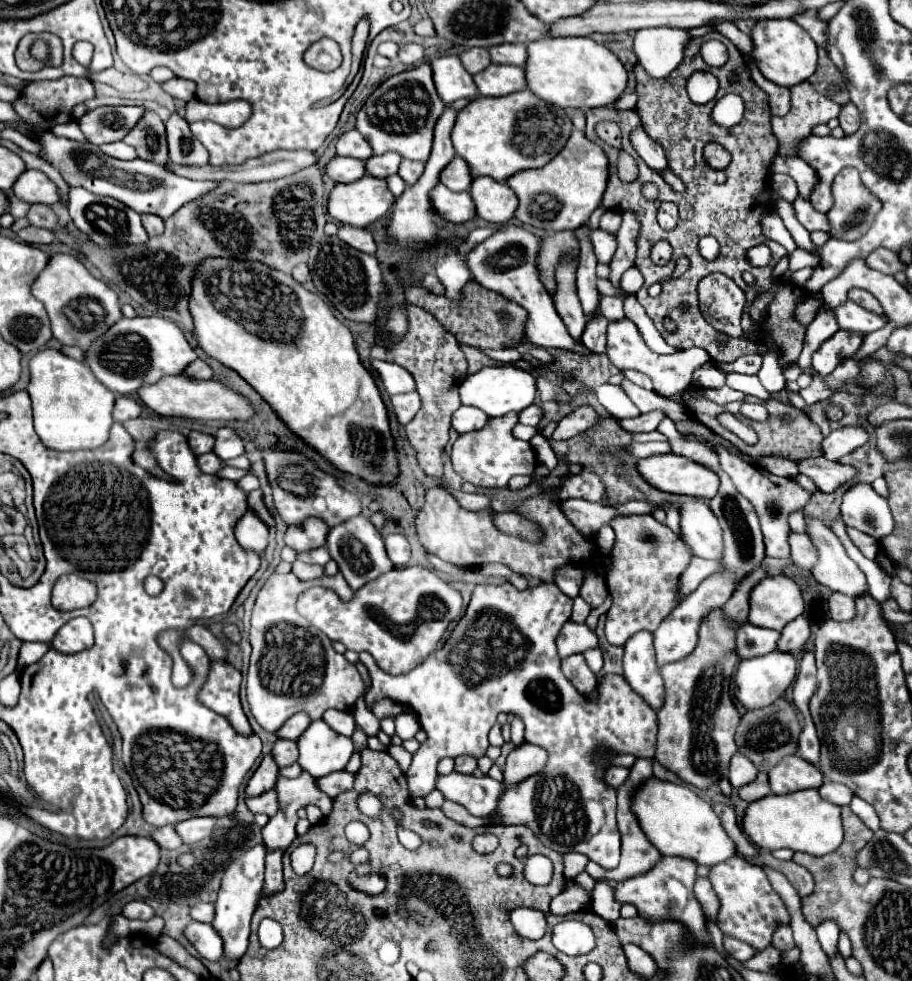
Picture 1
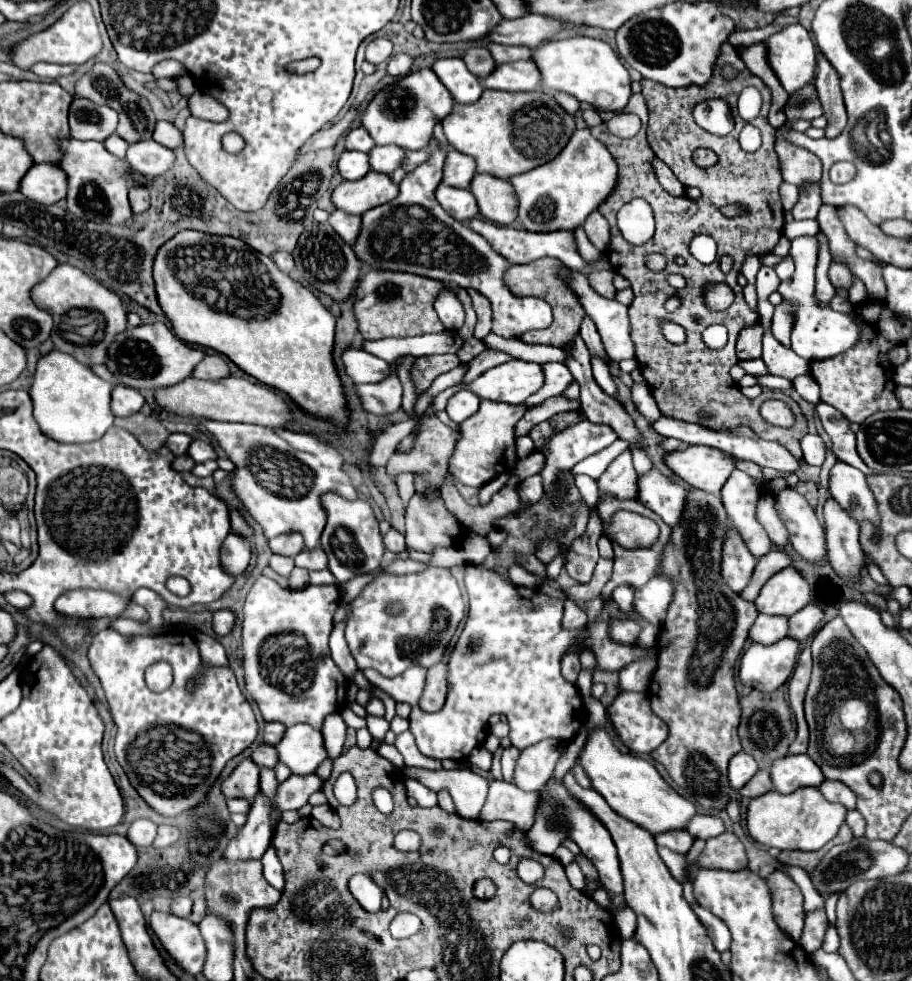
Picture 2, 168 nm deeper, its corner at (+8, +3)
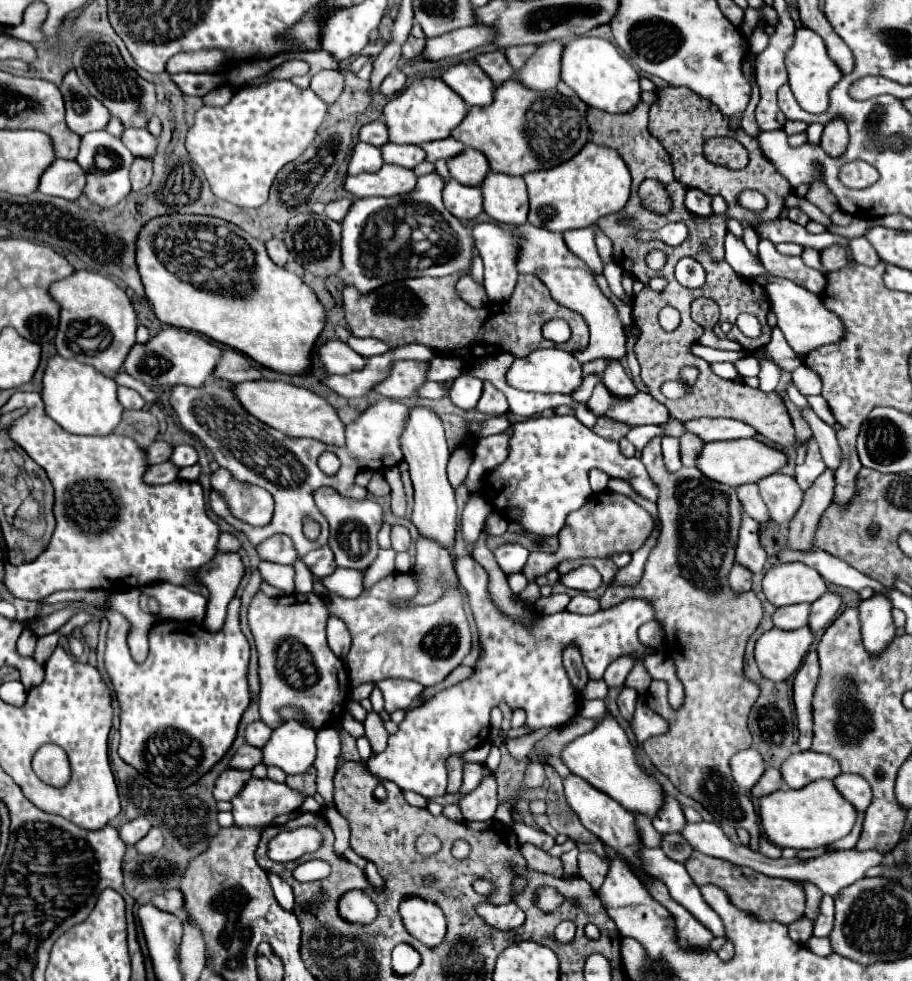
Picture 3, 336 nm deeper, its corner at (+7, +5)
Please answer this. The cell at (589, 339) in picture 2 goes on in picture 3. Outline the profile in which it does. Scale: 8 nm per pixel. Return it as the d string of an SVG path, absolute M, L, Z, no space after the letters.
M605 358L605 362L607 362L607 368L605 368L601 378L603 378L603 384L609 388L609 392L615 394L615 396L633 396L633 394L637 394L633 382L631 382L629 374L625 372L625 368L621 366L621 362L611 360L611 358Z

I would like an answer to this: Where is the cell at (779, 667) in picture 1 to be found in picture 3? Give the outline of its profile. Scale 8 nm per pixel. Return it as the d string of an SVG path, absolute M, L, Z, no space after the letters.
M807 626L791 632L771 628L755 644L755 662L767 680L783 682L797 672L811 642L813 634Z

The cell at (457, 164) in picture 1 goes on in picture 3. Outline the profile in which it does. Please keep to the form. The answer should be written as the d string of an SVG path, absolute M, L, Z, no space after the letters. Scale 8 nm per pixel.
M465 148L459 156L447 160L447 168L451 178L455 178L457 182L467 186L479 186L489 172L489 162L481 152Z

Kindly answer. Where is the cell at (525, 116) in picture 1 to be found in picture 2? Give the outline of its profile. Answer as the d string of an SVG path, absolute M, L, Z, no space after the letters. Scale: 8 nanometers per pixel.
M484 90L482 98L472 106L454 104L452 114L442 120L442 126L452 148L476 160L478 172L504 180L554 160L576 130L574 116L550 94L504 90Z

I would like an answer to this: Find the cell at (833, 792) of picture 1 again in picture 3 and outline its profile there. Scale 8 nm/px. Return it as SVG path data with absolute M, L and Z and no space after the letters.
M839 774L833 780L833 784L839 790L839 794L855 806L857 812L865 812L867 806L871 804L871 788L861 776L857 776L857 774Z

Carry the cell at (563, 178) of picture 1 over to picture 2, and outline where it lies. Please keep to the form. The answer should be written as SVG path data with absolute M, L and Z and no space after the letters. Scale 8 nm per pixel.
M576 130L574 138L566 144L566 150L554 162L548 162L546 166L538 166L538 170L528 170L526 174L518 174L510 178L512 186L518 194L518 218L530 232L554 232L554 230L574 230L584 224L590 212L594 212L616 188L618 182L618 164L614 162L608 148L598 142L588 130Z

